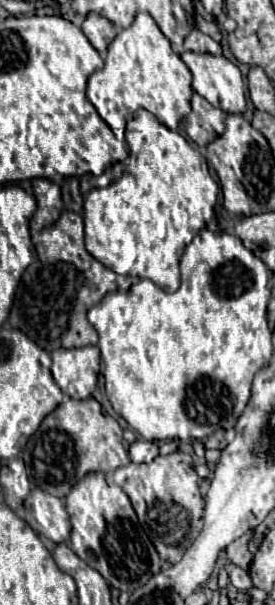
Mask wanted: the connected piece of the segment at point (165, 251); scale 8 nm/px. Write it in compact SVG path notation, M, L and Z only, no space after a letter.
M139 109L127 122L125 140L129 146L129 160L123 176L107 188L91 190L85 198L85 248L115 274L149 278L165 292L175 292L181 282L179 258L193 236L205 226L201 212L205 206L205 174L201 168L203 156L193 150L181 134L157 122L157 118L145 109Z

